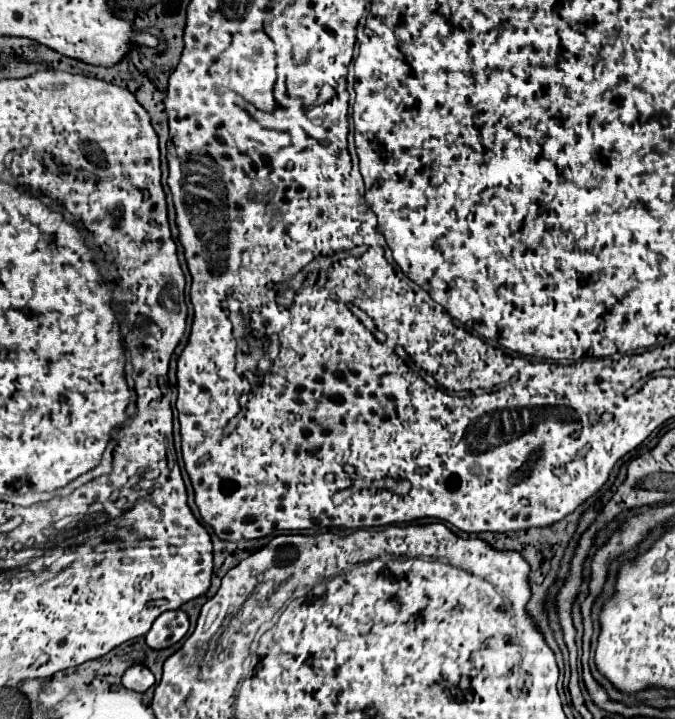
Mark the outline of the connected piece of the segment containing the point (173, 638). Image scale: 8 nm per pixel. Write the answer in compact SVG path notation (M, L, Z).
M182 609L176 611L164 611L152 625L152 629L146 635L146 643L152 649L164 649L180 641L188 633L188 615Z

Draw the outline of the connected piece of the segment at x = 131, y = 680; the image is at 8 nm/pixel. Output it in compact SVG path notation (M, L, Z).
M134 663L134 665L130 665L126 671L124 671L124 675L122 675L122 685L126 687L126 689L130 689L130 691L146 691L148 687L152 687L154 685L154 675L152 675L152 671L144 665L144 663Z

